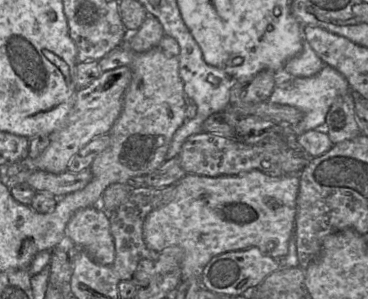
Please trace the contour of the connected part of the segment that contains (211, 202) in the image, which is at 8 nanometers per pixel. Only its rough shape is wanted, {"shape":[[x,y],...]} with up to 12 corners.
{"shape":[[187,173],[146,216],[182,281],[211,258],[288,254],[299,175]]}

